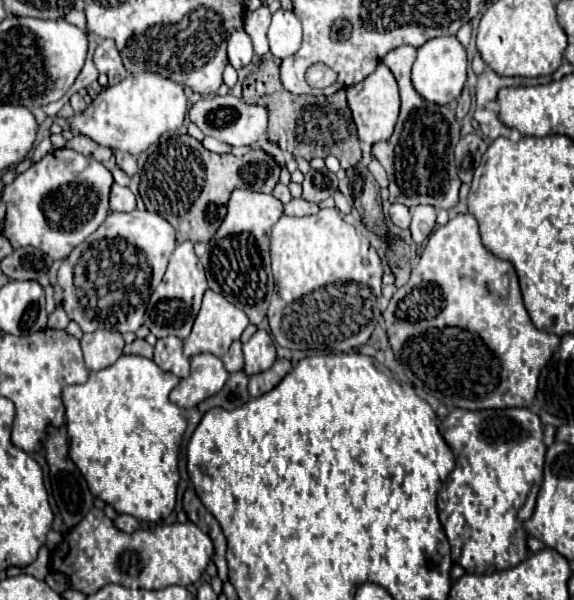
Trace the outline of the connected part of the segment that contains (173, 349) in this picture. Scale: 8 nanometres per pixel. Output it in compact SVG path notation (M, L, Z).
M175 336L159 338L155 344L155 364L179 378L189 376L189 358L183 356L183 342Z

